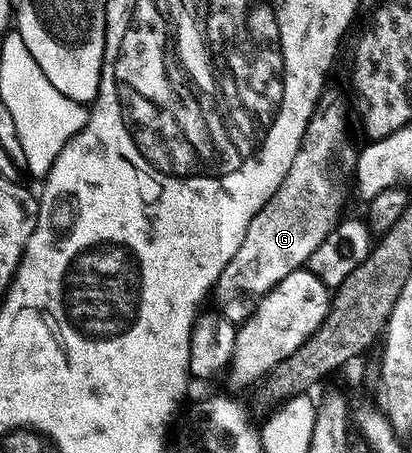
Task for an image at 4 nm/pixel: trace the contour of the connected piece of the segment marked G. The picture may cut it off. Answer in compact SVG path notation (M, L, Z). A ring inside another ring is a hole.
M319 101L315 106L314 114L310 117L310 123L307 124L302 137L300 148L296 152L296 160L292 160L292 168L288 168L288 176L284 176L280 188L271 196L269 202L264 204L264 208L256 212L256 216L248 224L246 235L236 256L228 260L224 272L220 272L216 287L217 293L238 294L241 290L246 294L254 294L253 296L268 293L272 287L280 284L280 280L284 280L284 276L303 269L309 263L312 252L316 252L316 248L329 236L339 221L338 201L342 198L341 190L346 178L348 182L346 161L349 158L351 161L355 157L356 150L355 147L350 147L346 140L346 122L341 104L326 101Z

